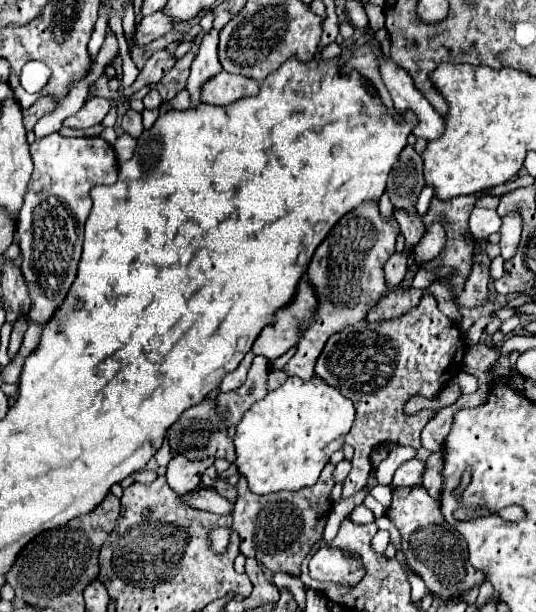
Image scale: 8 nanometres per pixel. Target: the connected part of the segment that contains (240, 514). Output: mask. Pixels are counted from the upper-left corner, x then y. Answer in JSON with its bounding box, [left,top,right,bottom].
[233,463,335,557]

